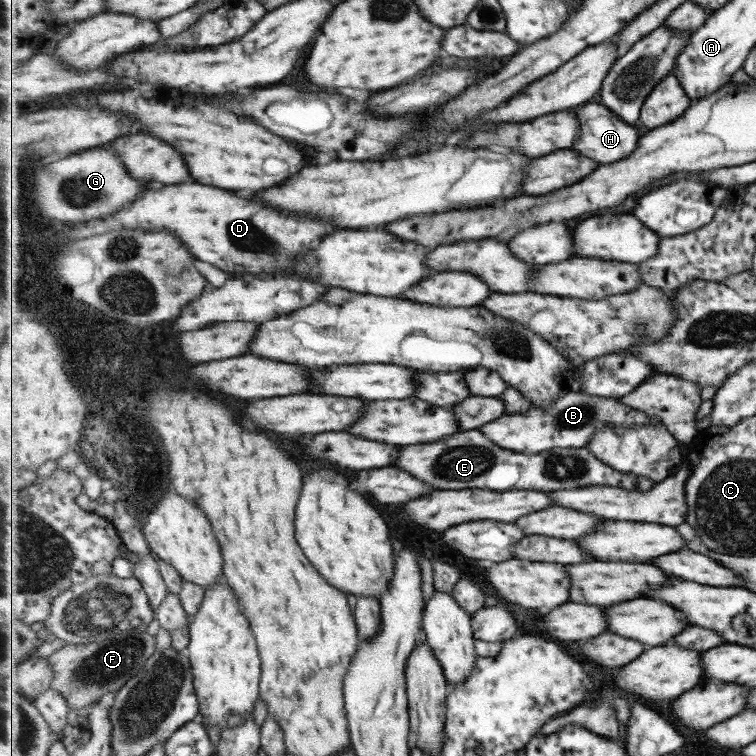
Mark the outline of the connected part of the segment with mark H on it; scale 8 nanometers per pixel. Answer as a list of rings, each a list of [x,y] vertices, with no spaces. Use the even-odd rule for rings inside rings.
[[[588,102],[585,105],[575,107],[579,111],[581,125],[581,136],[577,138],[575,150],[580,151],[601,164],[611,164],[627,158],[637,146],[639,146],[639,132],[629,123],[623,122],[613,111],[609,110],[606,105]]]

